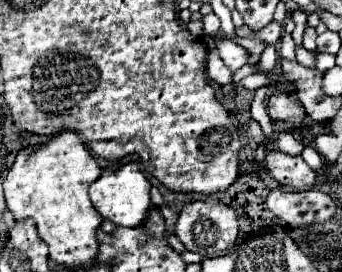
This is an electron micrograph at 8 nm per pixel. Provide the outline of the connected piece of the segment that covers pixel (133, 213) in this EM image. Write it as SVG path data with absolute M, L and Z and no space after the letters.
M132 162L132 164L122 166L116 172L104 170L102 176L94 184L90 184L90 200L104 220L114 222L116 226L132 228L132 226L142 226L144 220L148 218L148 210L152 208L150 188L152 184L148 182L148 178L140 172L138 164Z

